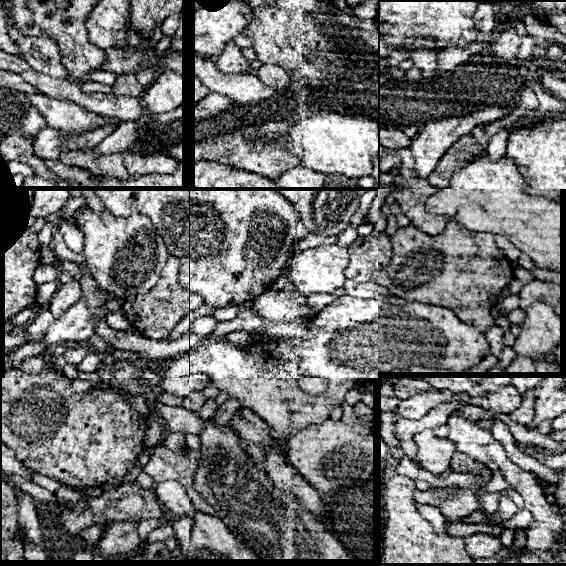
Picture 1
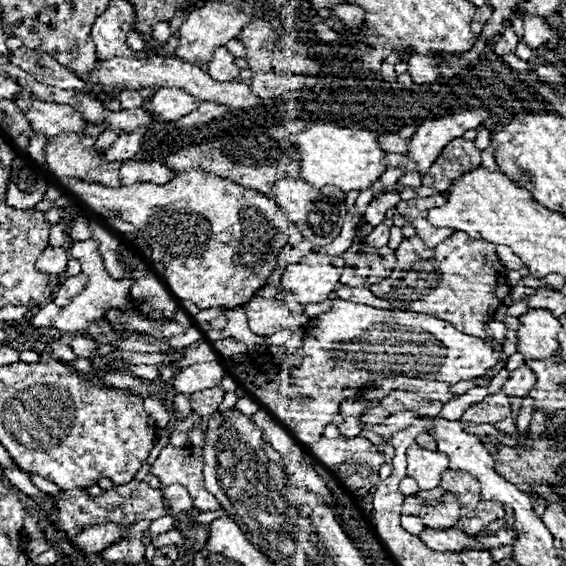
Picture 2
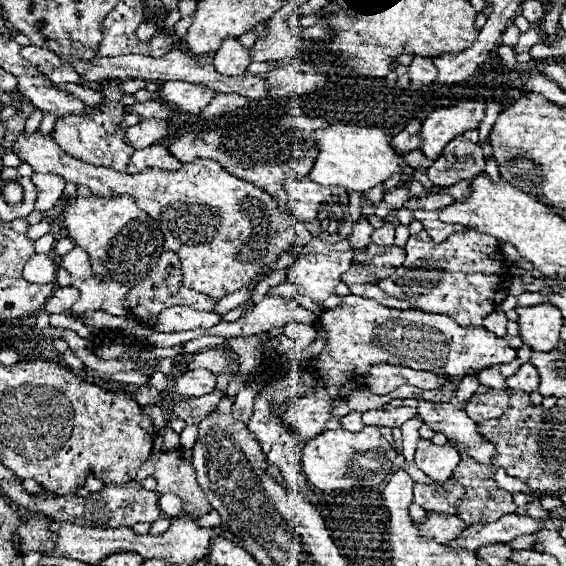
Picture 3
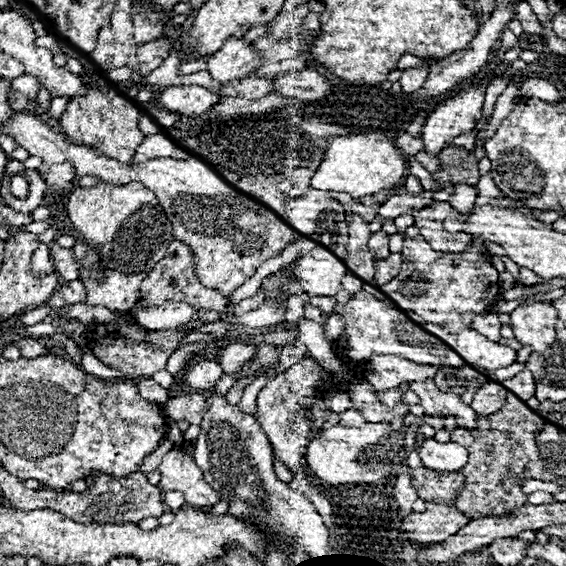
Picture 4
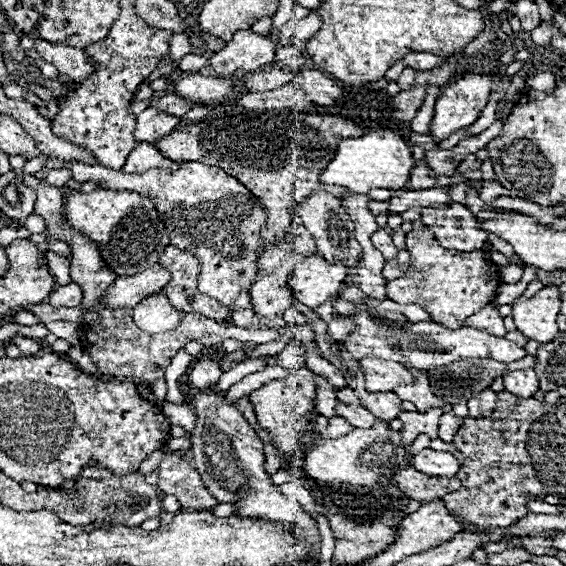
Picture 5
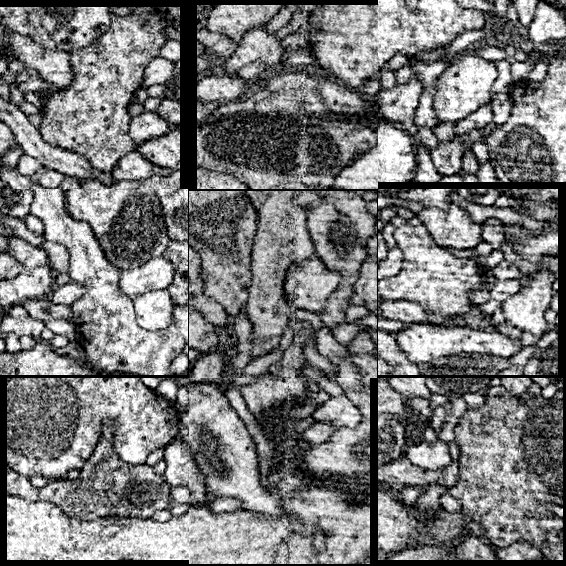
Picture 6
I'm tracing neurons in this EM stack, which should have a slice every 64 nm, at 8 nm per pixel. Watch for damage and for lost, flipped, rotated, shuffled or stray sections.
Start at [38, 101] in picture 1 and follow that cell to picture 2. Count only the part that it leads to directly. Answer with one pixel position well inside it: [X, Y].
[52, 119]

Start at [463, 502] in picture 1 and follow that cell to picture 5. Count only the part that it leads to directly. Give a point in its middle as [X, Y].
[423, 489]

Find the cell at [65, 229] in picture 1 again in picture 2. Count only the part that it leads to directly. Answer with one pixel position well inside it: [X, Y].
[80, 231]

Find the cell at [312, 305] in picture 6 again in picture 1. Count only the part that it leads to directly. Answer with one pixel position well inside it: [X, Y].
[321, 271]

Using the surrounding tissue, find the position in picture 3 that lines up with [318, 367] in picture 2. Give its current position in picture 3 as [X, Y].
[327, 359]

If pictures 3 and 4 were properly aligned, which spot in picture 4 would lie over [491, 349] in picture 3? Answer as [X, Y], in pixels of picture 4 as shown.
[487, 354]

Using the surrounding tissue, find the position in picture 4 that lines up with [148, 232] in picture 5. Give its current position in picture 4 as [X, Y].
[155, 224]

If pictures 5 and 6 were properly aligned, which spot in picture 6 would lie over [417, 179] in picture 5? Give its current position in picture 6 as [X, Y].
[417, 172]

